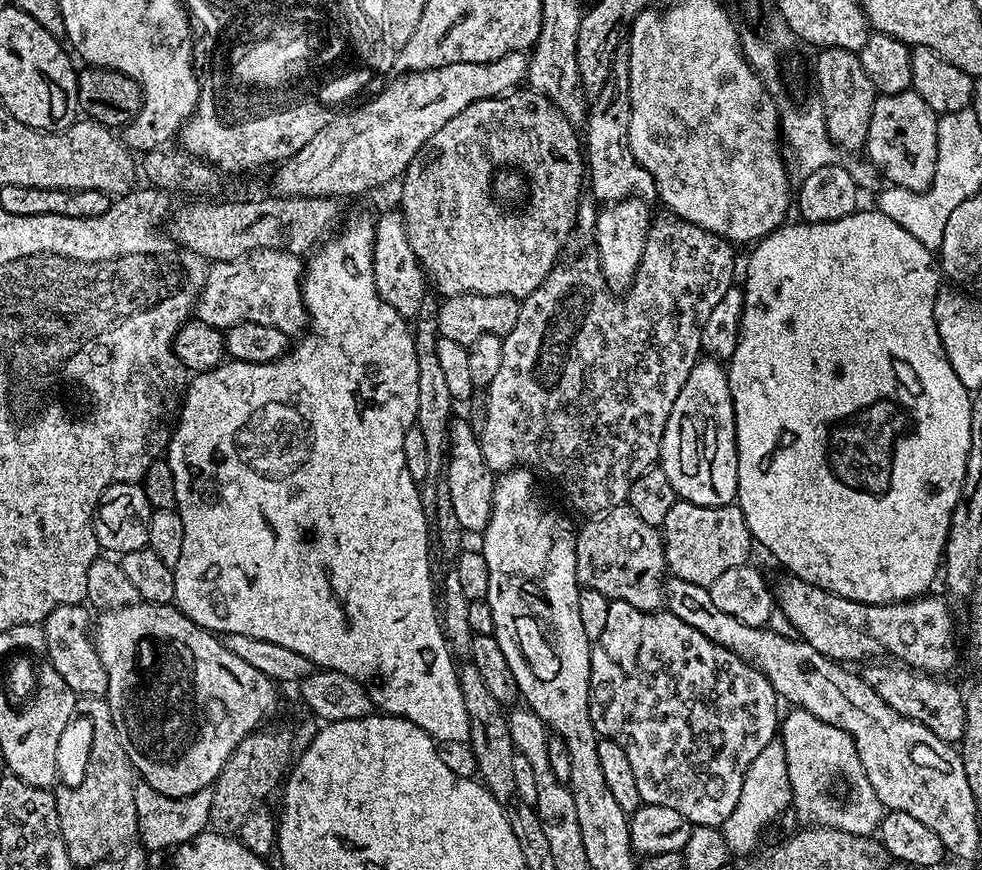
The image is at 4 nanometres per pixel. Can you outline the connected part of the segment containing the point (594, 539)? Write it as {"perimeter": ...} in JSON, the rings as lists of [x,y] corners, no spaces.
{"perimeter":[[[625,502],[595,513],[576,532],[576,581],[581,588],[598,590],[609,602],[630,602],[643,612],[657,611],[664,604],[664,538],[657,529],[646,526]]]}

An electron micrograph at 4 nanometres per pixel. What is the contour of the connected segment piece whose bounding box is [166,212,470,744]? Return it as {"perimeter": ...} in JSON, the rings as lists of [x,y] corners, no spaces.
{"perimeter":[[[360,212],[347,220],[348,217],[335,234],[329,235],[307,257],[303,265],[303,297],[310,325],[310,331],[300,341],[305,340],[297,348],[289,347],[277,360],[251,364],[229,359],[217,368],[195,373],[188,381],[178,419],[172,429],[172,439],[166,449],[166,459],[174,474],[175,509],[182,518],[182,526],[186,526],[182,558],[178,558],[174,569],[174,604],[199,628],[206,628],[213,634],[244,634],[278,643],[315,661],[317,669],[341,672],[354,678],[367,688],[373,705],[381,713],[414,722],[414,726],[437,742],[445,740],[467,744],[470,718],[466,718],[466,702],[462,702],[458,664],[448,646],[448,639],[444,637],[437,593],[436,596],[432,593],[432,568],[428,565],[430,516],[420,497],[421,485],[410,478],[410,470],[406,470],[406,454],[402,451],[406,430],[413,428],[418,414],[416,337],[406,317],[398,314],[390,302],[382,302],[374,286],[376,222],[373,213]]]}

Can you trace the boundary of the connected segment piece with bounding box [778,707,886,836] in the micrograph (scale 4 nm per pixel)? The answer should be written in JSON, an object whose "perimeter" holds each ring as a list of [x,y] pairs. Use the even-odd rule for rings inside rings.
{"perimeter":[[[793,707],[788,717],[783,717],[778,728],[778,739],[786,750],[786,772],[790,774],[792,791],[791,807],[796,808],[800,820],[808,820],[809,825],[822,828],[837,828],[846,834],[872,836],[884,819],[885,806],[874,794],[870,782],[860,764],[858,750],[850,738],[838,726],[830,726],[814,714]],[[835,776],[845,776],[852,783],[852,797],[839,804],[832,800],[828,787]]]}

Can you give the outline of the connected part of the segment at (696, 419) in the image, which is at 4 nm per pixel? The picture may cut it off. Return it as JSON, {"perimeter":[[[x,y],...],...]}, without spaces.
{"perimeter":[[[711,358],[697,359],[696,365],[690,370],[690,378],[686,378],[686,386],[682,386],[682,390],[678,394],[678,398],[674,398],[674,406],[668,415],[666,422],[666,430],[664,437],[660,443],[660,458],[658,466],[666,474],[666,478],[670,478],[670,486],[674,486],[677,497],[682,500],[689,500],[698,506],[722,506],[723,504],[731,504],[736,499],[736,483],[738,482],[738,458],[736,457],[736,419],[734,418],[734,410],[732,409],[732,399],[730,398],[730,386],[728,385],[728,374],[725,365],[719,360]]]}

